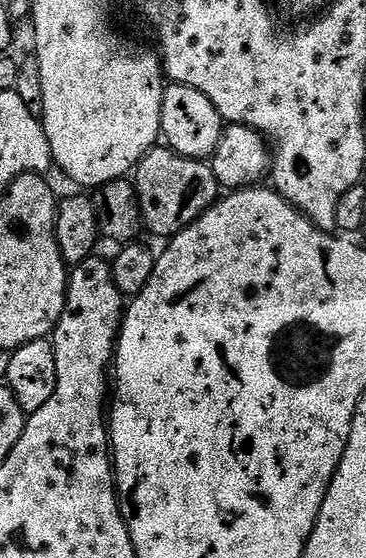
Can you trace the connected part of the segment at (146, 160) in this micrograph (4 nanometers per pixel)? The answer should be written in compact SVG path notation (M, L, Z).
M156 145L140 157L133 168L133 186L142 226L164 237L174 235L217 195L217 184L206 162L178 155L166 145Z

